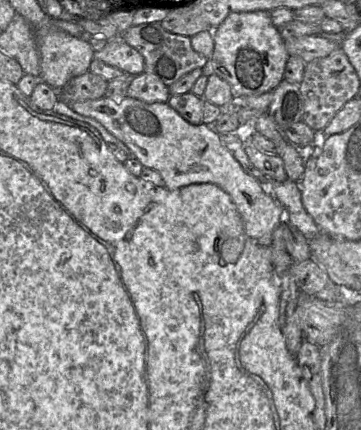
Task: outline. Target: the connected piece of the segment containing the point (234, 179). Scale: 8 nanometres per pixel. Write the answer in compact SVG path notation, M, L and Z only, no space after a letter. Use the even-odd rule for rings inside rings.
M104 96L66 104L77 113L96 119L123 141L144 167L161 174L169 190L195 183L213 183L221 187L236 205L248 237L268 244L274 230L285 221L284 208L258 179L242 167L212 125L189 123L168 102L146 103L129 96L122 100Z

